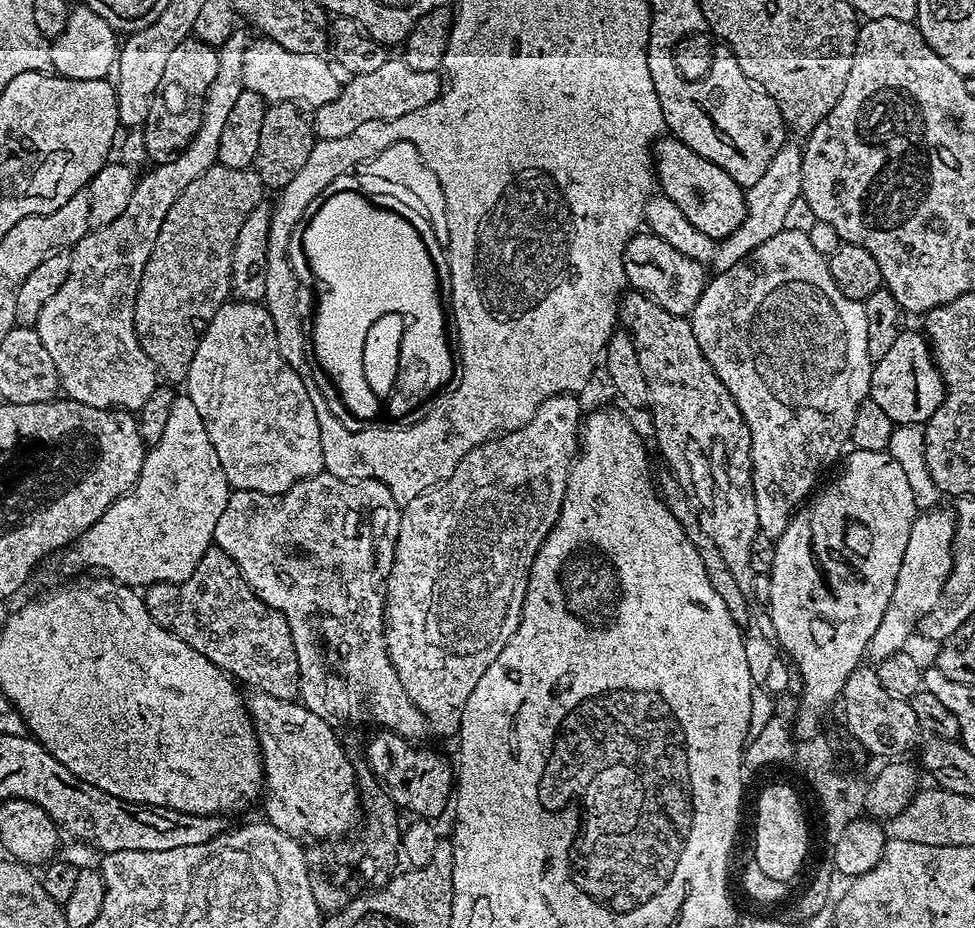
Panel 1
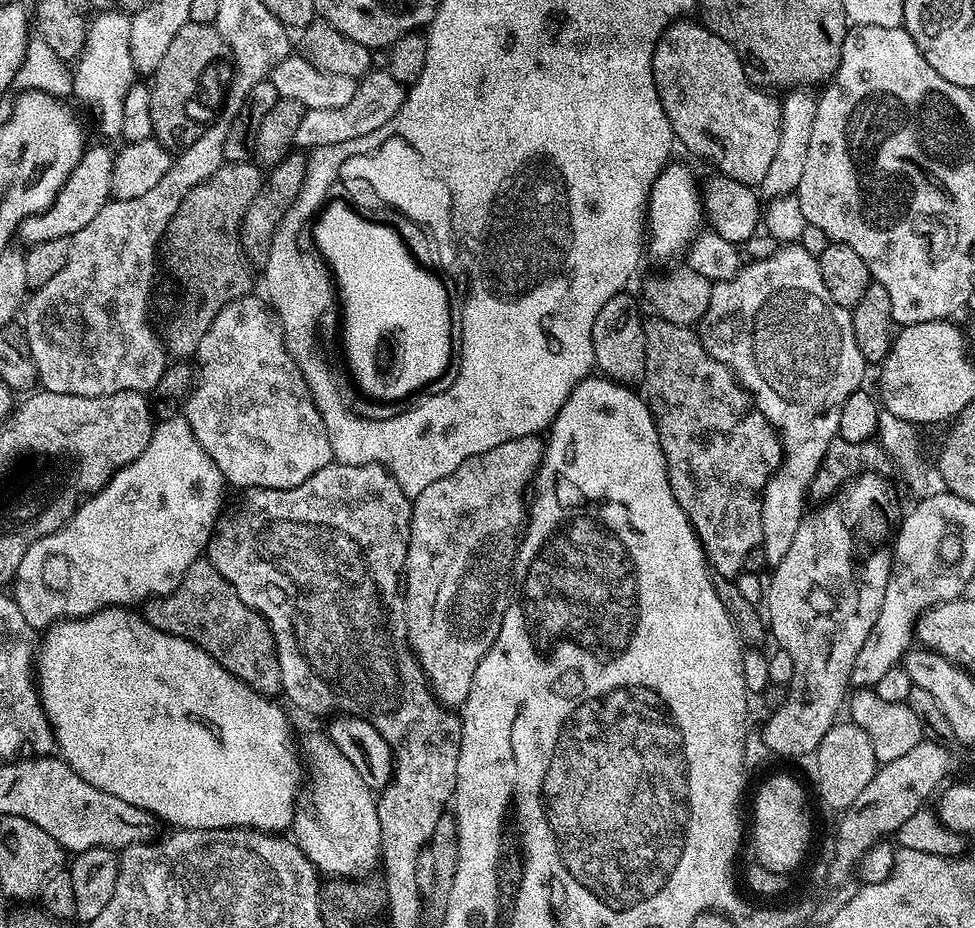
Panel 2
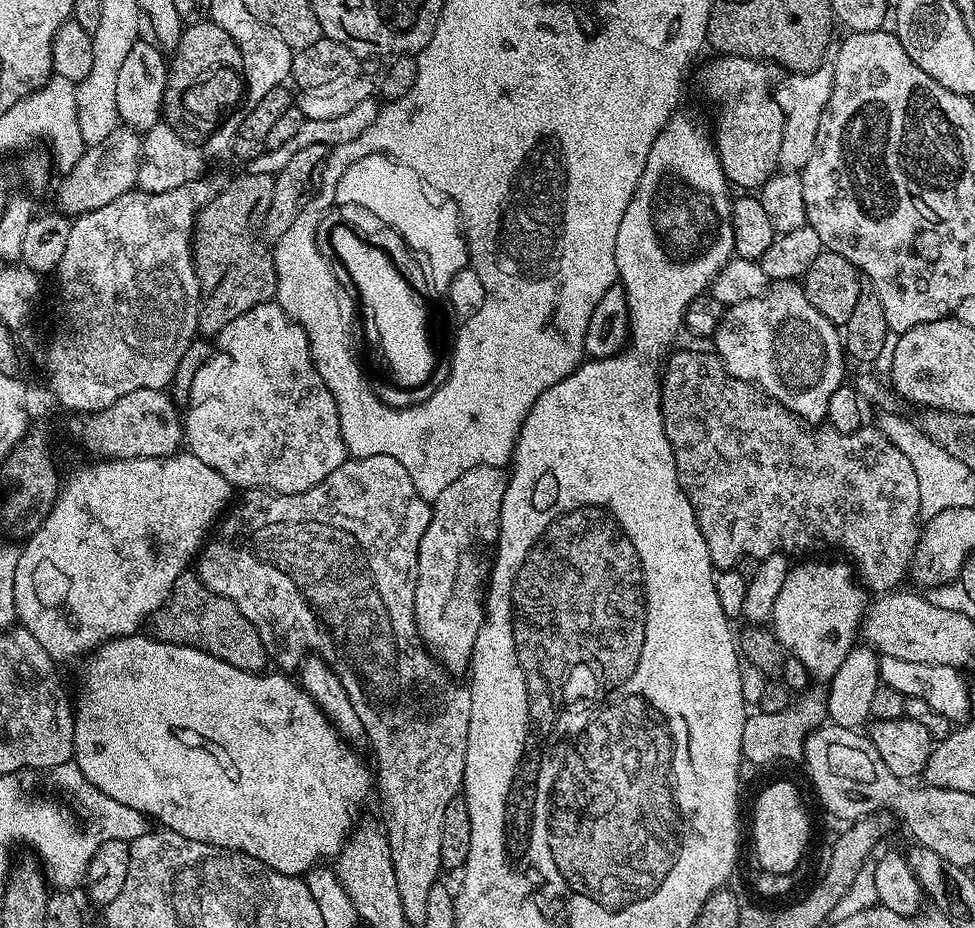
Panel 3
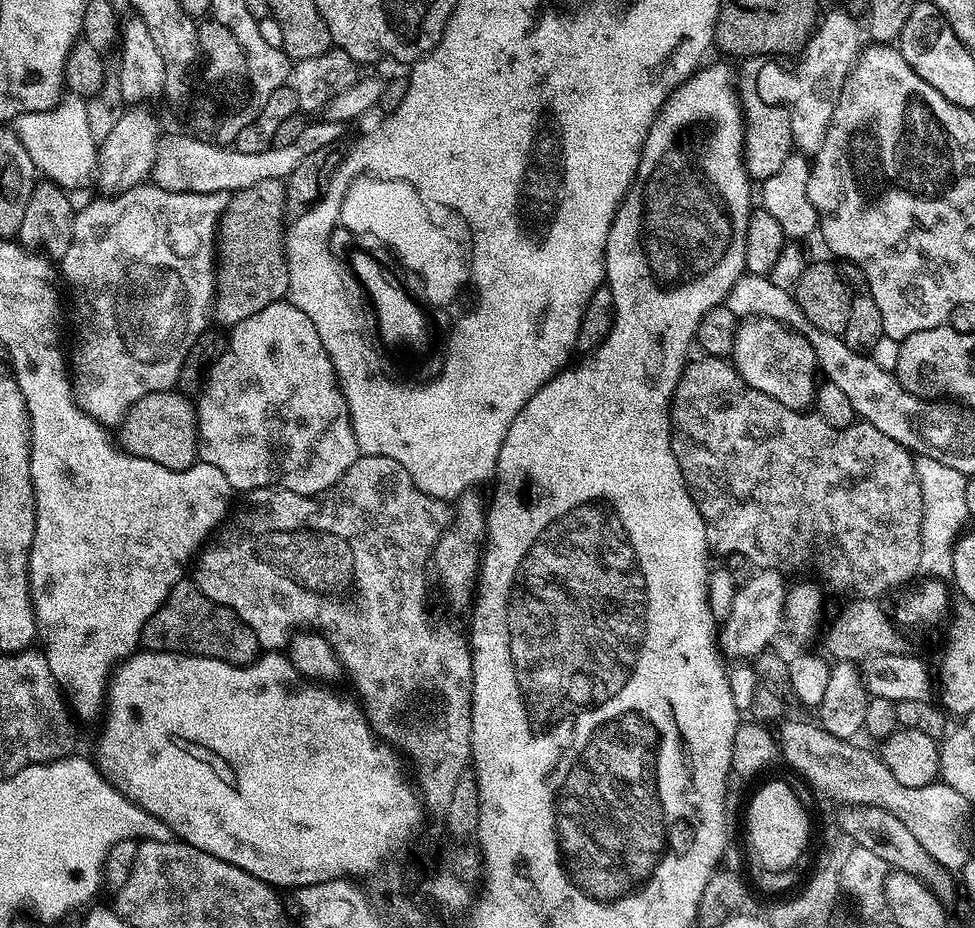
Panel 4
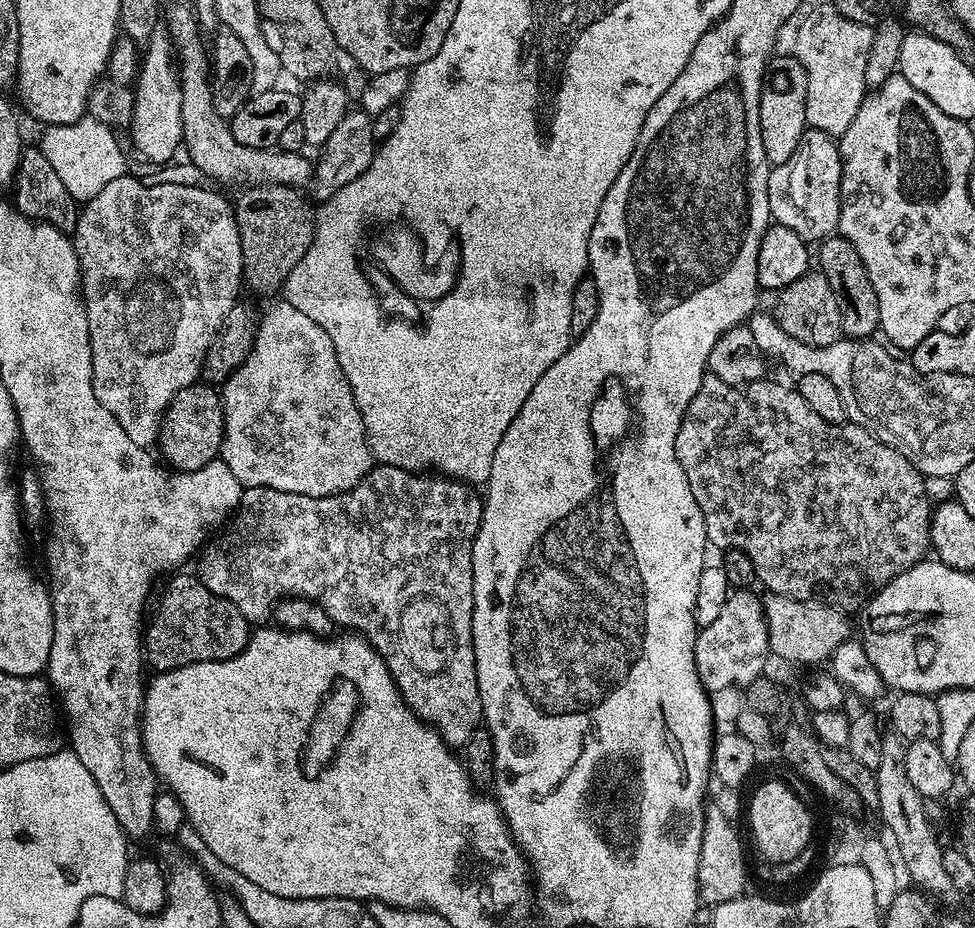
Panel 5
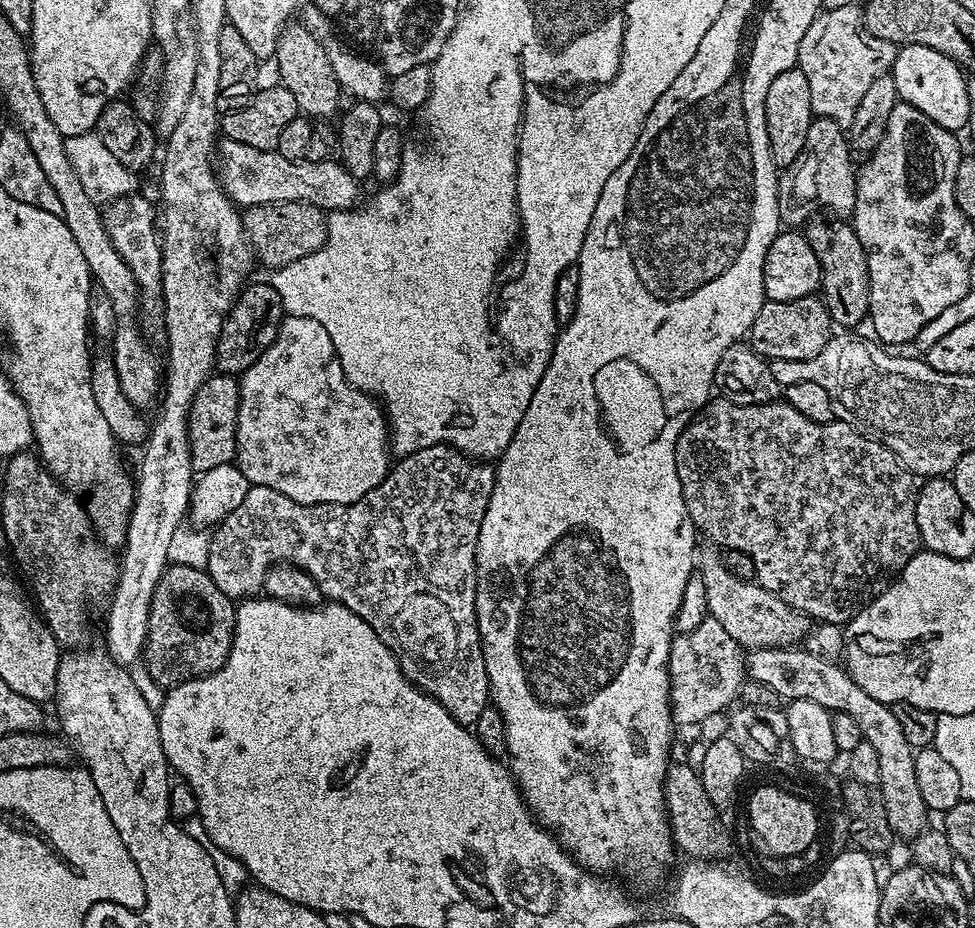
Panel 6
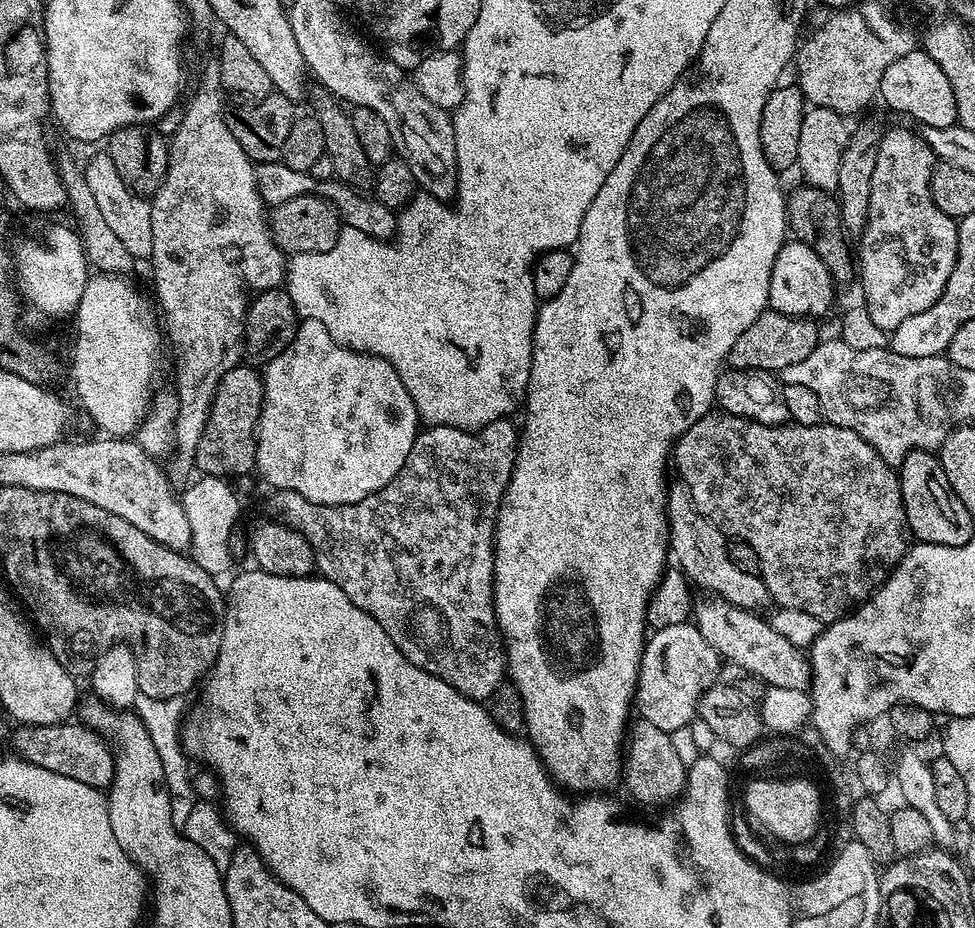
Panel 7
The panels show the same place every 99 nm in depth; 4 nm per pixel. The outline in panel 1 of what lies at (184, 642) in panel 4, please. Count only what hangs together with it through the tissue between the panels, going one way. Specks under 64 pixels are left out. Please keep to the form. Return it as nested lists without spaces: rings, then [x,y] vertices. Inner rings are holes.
[[[215,546],[209,548],[186,582],[149,584],[142,595],[150,618],[158,626],[182,638],[186,646],[194,646],[198,654],[210,658],[229,677],[279,700],[297,699],[298,656],[294,654],[290,626],[278,610],[256,595],[225,552]]]

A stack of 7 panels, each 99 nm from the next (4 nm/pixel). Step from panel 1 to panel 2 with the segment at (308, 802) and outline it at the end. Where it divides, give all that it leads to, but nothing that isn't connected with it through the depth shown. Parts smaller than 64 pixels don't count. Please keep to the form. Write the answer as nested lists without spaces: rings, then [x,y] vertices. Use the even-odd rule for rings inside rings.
[[[327,734],[310,737],[308,752],[312,755],[312,808],[305,812],[304,809],[297,811],[296,818],[292,821],[291,831],[296,832],[296,847],[303,850],[305,858],[321,873],[329,872],[329,877],[350,880],[371,877],[375,873],[372,871],[375,868],[377,871],[381,863],[377,793],[370,786],[366,786],[365,780],[358,775],[358,770],[354,770],[354,765],[343,756],[338,746],[334,746]]]

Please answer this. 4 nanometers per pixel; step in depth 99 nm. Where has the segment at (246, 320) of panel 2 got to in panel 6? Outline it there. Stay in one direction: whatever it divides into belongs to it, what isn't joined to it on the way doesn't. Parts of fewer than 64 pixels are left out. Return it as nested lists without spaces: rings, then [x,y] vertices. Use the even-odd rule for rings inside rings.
[[[285,315],[280,324],[278,334],[272,345],[239,377],[240,406],[238,408],[238,430],[236,431],[236,467],[246,474],[249,485],[270,486],[270,490],[278,490],[278,494],[286,494],[286,498],[294,498],[294,502],[303,504],[353,504],[358,502],[374,486],[378,486],[388,476],[390,467],[390,425],[388,417],[377,397],[369,396],[367,392],[358,390],[346,378],[340,365],[340,357],[334,350],[334,342],[330,342],[330,334],[326,334],[326,326],[322,322],[314,322],[314,318]]]

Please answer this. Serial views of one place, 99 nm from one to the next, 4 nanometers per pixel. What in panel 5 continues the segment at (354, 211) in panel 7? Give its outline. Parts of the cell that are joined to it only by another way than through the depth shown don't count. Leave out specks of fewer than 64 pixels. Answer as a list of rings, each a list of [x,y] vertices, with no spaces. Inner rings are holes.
[[[176,4],[168,12],[167,33],[174,45],[174,56],[178,61],[180,85],[182,86],[182,126],[184,127],[183,151],[188,151],[192,164],[200,172],[205,172],[212,180],[221,180],[224,184],[240,184],[239,186],[251,186],[253,184],[287,184],[289,186],[307,185],[312,179],[314,171],[313,161],[309,161],[306,155],[299,152],[283,152],[276,148],[263,150],[254,146],[242,146],[238,138],[234,138],[229,121],[218,114],[218,110],[212,101],[212,81],[210,79],[210,52],[200,41],[202,29],[196,23],[193,9],[184,4]]]

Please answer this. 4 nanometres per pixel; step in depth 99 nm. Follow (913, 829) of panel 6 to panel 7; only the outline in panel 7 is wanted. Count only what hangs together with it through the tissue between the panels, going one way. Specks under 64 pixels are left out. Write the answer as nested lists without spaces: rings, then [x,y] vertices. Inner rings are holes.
[[[704,596],[704,599],[697,599],[692,607],[692,620],[696,628],[706,638],[706,642],[725,660],[730,660],[734,665],[747,675],[752,675],[761,680],[767,687],[798,690],[807,689],[810,684],[810,660],[798,645],[792,645],[782,634],[770,625],[769,621],[760,614],[742,607],[736,607],[720,597]]]

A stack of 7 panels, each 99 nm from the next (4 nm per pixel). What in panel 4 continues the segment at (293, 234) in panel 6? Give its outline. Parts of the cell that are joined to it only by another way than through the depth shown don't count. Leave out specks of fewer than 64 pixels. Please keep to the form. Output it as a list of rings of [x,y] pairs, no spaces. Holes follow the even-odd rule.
[[[268,180],[257,182],[248,189],[242,189],[229,199],[224,216],[220,220],[220,230],[218,233],[218,273],[216,276],[216,299],[214,301],[215,319],[220,319],[225,326],[231,326],[242,322],[242,318],[250,318],[250,314],[258,314],[258,310],[263,310],[276,300],[283,300],[288,294],[288,257],[286,255],[286,219],[284,220],[284,208],[288,204],[288,194],[286,184],[281,180]]]

